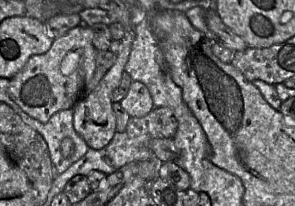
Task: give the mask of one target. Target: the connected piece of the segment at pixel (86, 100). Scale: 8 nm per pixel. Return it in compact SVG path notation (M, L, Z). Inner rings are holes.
M134 29L125 31L123 38L120 40L120 47L114 65L108 70L98 86L91 92L84 94L73 107L75 130L84 139L89 148L99 150L106 147L117 132L116 114L113 110L113 95L114 91L119 87L122 75L125 72L134 38Z

